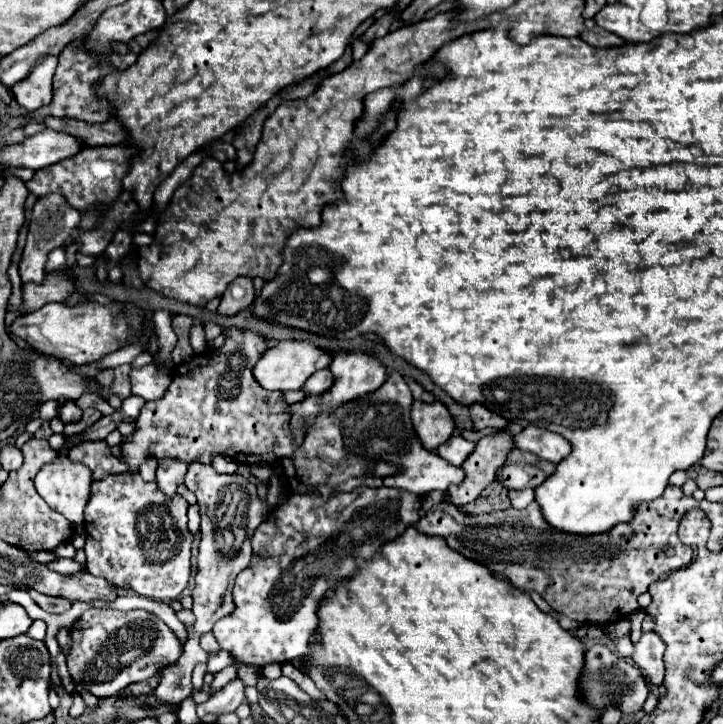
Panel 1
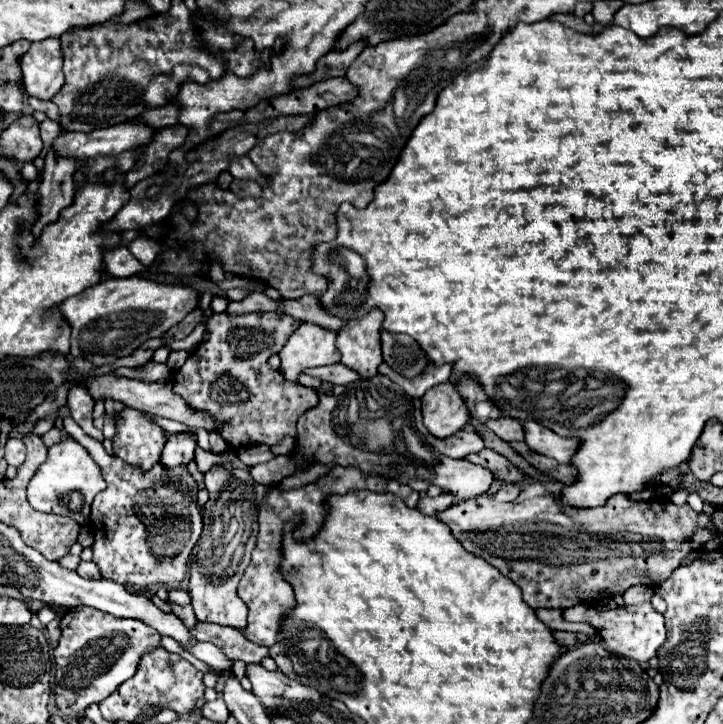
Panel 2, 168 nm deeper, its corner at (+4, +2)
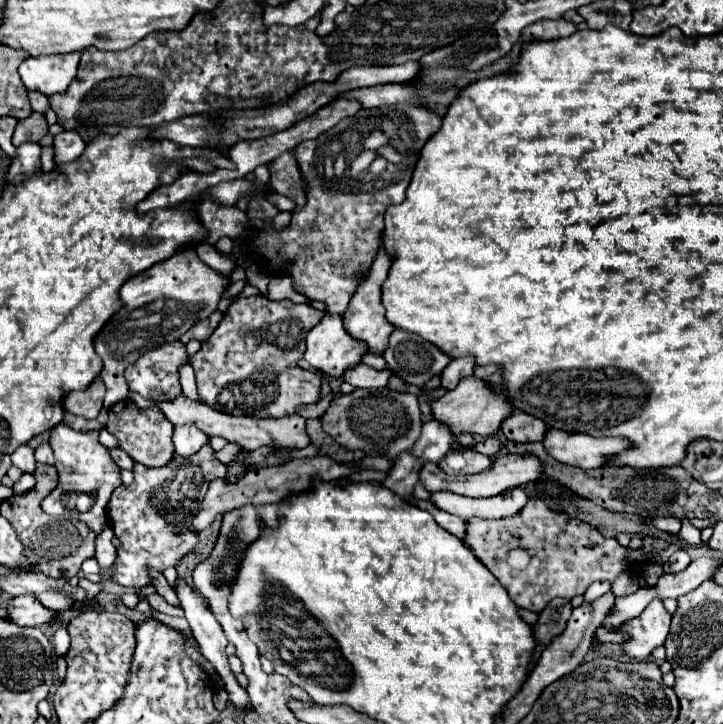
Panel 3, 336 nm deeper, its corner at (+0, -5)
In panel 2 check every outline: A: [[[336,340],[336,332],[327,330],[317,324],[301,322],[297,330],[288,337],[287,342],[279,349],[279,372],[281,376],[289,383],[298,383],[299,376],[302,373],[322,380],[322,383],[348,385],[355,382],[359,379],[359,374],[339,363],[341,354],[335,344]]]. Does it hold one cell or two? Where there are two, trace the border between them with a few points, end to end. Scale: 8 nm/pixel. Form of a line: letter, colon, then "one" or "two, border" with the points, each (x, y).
A: two, border (338, 363), (311, 367), (304, 372)

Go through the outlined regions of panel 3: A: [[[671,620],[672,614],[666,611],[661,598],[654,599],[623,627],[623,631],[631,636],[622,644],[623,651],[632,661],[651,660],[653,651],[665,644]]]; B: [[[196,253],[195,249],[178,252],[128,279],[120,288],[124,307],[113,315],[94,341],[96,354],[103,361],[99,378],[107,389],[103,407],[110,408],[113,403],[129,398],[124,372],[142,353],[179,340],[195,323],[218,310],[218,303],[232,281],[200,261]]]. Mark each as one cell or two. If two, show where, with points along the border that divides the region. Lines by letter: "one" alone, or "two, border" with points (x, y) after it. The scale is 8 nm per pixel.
A: one
B: one

